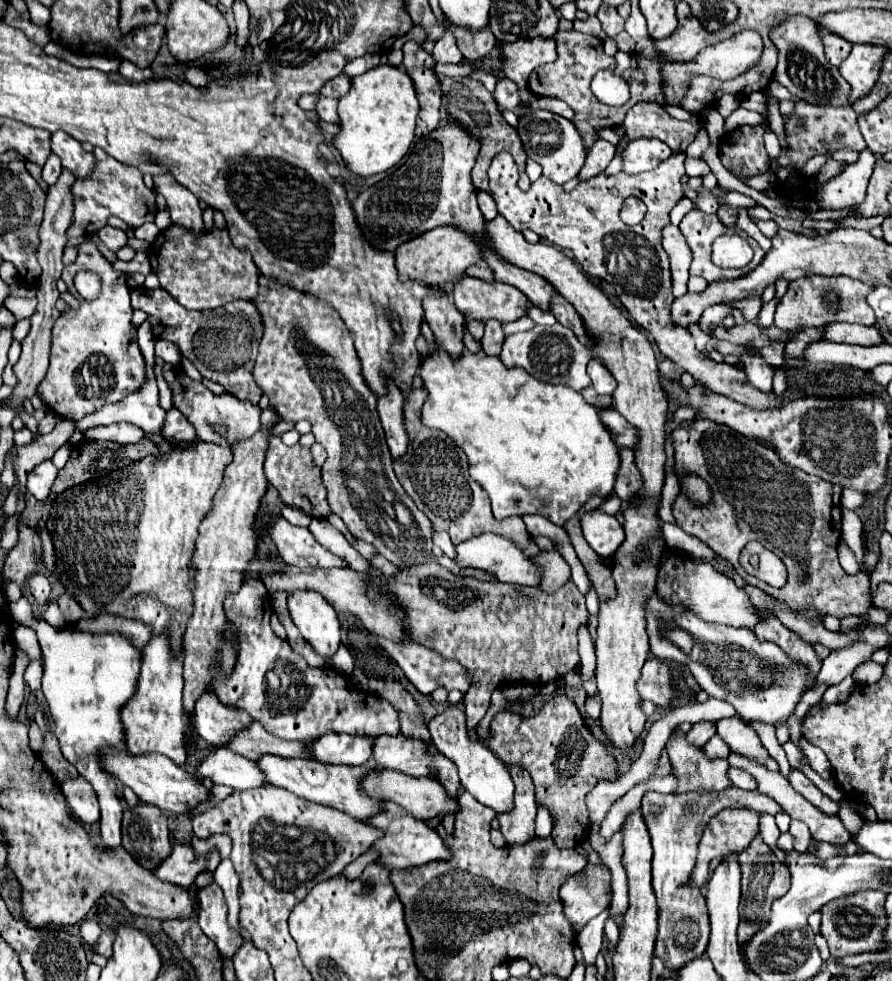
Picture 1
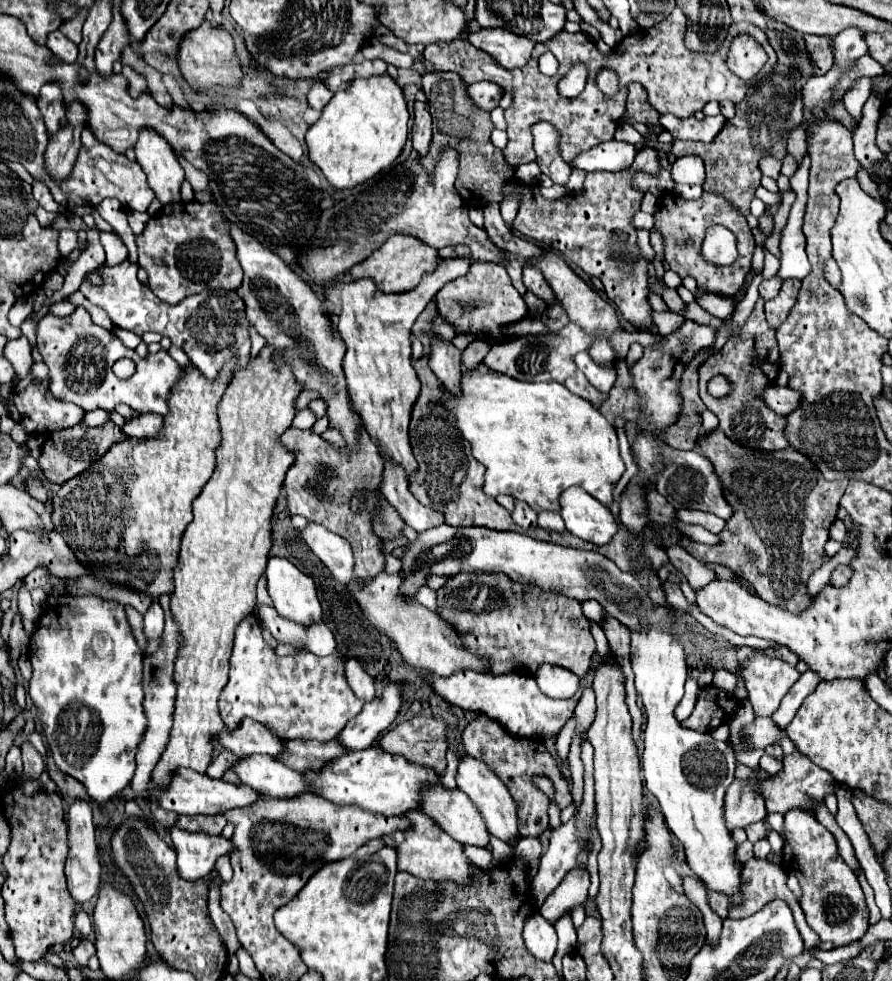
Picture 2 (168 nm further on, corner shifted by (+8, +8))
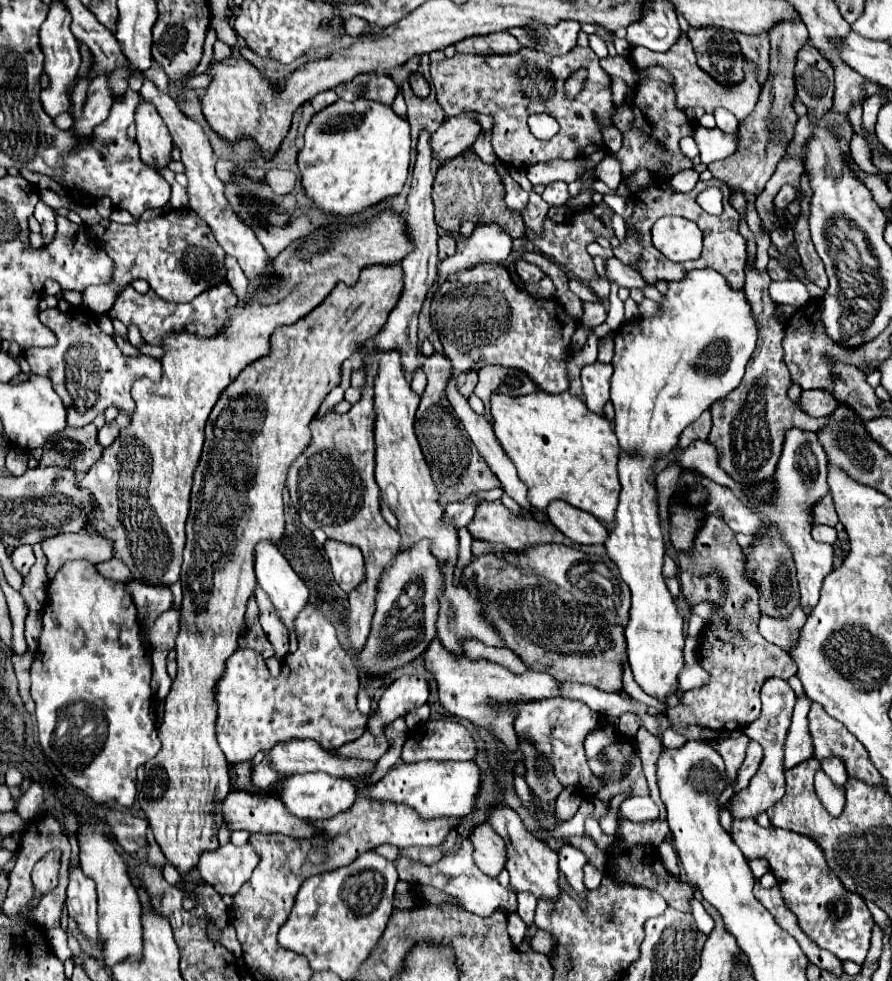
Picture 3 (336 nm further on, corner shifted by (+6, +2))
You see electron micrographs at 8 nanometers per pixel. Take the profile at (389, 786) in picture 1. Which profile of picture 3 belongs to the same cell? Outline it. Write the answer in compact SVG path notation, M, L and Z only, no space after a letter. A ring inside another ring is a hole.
M482 823L472 829L468 839L474 847L472 855L478 869L490 877L498 877L504 869L504 841L498 833L488 823Z

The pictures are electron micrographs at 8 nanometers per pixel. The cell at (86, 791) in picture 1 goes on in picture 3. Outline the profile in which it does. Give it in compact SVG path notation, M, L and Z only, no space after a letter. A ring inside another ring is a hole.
M80 863L70 869L66 907L68 913L78 921L80 931L100 945L100 939L96 935L96 883L82 873Z

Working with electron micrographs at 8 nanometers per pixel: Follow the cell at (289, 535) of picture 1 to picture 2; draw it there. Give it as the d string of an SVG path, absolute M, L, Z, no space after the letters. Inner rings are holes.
M310 523L304 531L300 531L302 539L306 539L308 547L320 561L330 569L334 579L348 585L352 581L352 569L354 569L354 557L352 547L344 537L336 537L336 533L330 533L326 527Z

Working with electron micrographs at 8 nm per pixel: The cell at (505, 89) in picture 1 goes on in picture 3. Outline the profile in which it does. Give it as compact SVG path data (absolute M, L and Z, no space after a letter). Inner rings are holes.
M462 111L460 115L448 117L436 133L432 133L432 149L438 163L456 157L460 151L474 145L482 127L476 111Z

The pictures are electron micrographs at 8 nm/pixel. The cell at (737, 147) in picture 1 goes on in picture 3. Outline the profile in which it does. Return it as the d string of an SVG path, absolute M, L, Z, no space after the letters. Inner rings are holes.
M780 23L780 27L774 27L768 31L770 35L770 73L768 83L762 89L762 95L758 99L756 109L740 121L738 131L738 147L732 153L732 157L714 161L708 165L710 173L724 181L728 187L732 187L738 193L748 195L760 195L764 191L766 181L774 175L778 161L786 153L788 143L794 137L794 127L798 123L798 115L794 109L796 101L796 87L794 87L794 67L796 67L796 53L800 47L808 41L808 29L804 23Z

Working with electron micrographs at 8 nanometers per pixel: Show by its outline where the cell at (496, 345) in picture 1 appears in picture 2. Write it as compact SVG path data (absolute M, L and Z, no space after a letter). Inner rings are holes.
M474 339L464 351L462 351L462 363L466 369L476 369L478 363L482 363L482 359L486 357L486 353L490 351L490 343L484 339Z

